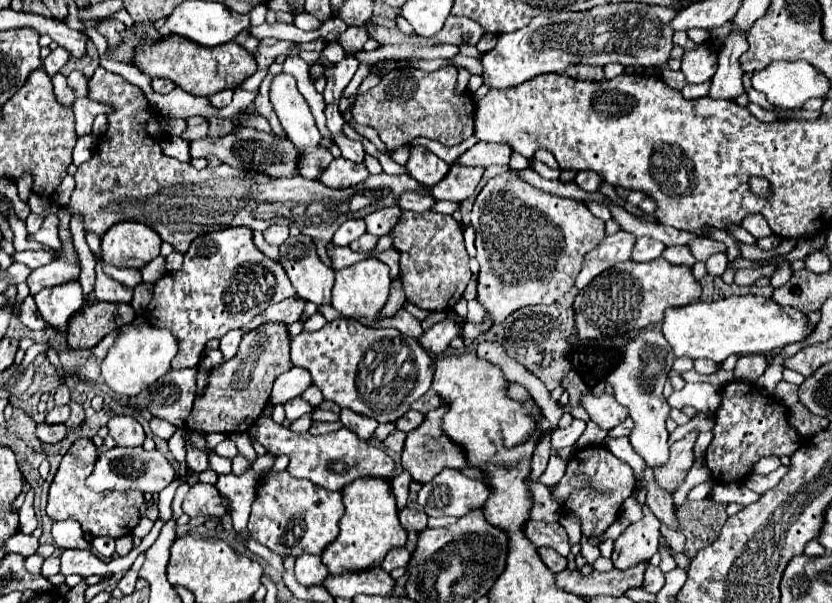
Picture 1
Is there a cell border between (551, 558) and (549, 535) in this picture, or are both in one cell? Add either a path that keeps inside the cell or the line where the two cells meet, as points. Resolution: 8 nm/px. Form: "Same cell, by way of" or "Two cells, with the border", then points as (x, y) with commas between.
Two cells, with the border (537, 548), (553, 548), (554, 550), (556, 550), (556, 552), (558, 552), (558, 554), (561, 554), (562, 556), (566, 557)

